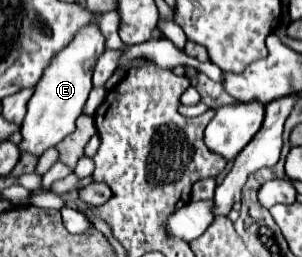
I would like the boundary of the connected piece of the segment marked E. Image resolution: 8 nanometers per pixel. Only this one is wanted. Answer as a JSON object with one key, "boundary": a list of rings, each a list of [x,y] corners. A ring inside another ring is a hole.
{"boundary":[[[88,23],[80,27],[80,33],[74,35],[74,39],[52,57],[50,65],[44,69],[38,85],[34,87],[34,95],[28,101],[28,113],[22,123],[22,143],[18,145],[22,151],[42,155],[46,149],[60,143],[64,137],[74,133],[76,119],[82,113],[82,107],[88,99],[88,93],[92,91],[92,71],[96,65],[96,59],[104,53],[106,37],[102,35],[100,27],[96,23]]]}

